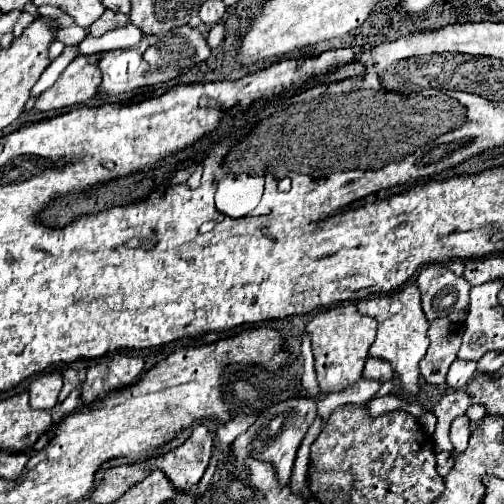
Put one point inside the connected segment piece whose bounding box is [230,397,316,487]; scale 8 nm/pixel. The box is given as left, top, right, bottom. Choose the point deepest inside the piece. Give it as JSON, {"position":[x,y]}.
{"position":[275,436]}

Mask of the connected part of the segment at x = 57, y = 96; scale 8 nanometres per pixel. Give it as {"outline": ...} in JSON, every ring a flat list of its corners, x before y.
{"outline":[[78,55,58,77,58,81,38,95,34,109,36,111,56,111,72,105,80,105,96,95,96,89,102,81,102,73,96,67,94,57]]}

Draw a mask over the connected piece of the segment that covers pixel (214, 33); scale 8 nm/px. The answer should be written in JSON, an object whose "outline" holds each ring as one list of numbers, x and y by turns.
{"outline":[[218,23,218,25,214,25,214,27,210,29,210,33,208,33,208,37,206,37,208,47,210,47,210,49,218,47,218,43,222,41,222,37,224,37,224,25,222,25,222,23]]}

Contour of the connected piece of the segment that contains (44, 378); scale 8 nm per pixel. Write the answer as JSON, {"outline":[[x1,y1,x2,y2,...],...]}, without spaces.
{"outline":[[60,373,40,375,28,387,32,409,52,409,58,403,58,393,62,389]]}

